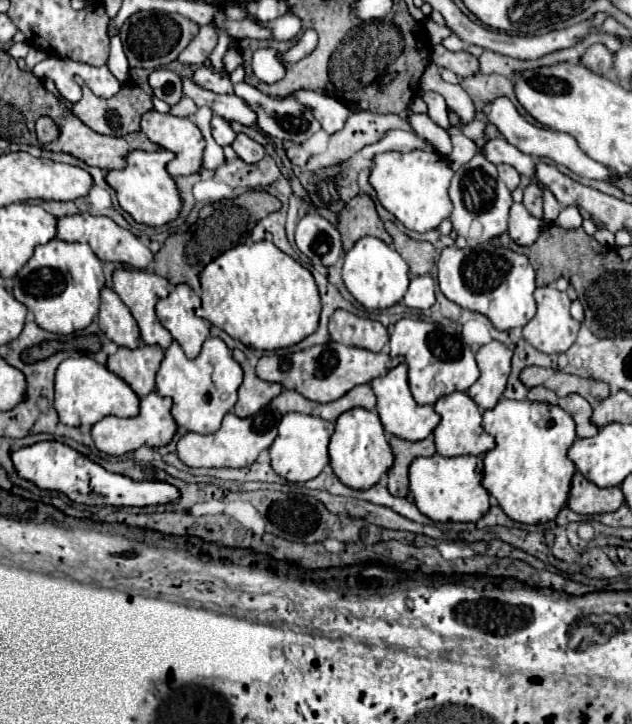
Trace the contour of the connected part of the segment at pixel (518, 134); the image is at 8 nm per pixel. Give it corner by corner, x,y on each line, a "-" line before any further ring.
499,97
495,99
495,103
491,103
485,111
485,119
489,125
495,125
497,131
511,143
515,145
519,151
531,155
533,159
541,159
541,157
547,157
551,161
555,161
557,165
565,165
569,167
571,171
583,175
583,177
589,177
589,179
601,179
601,181
611,181
611,177
615,175
609,167
589,159
577,145
577,141
567,135
567,133
561,133
561,131
555,131
555,129
549,129
549,127
537,127
529,121
525,121
519,111
515,109
515,105
507,99
507,97

